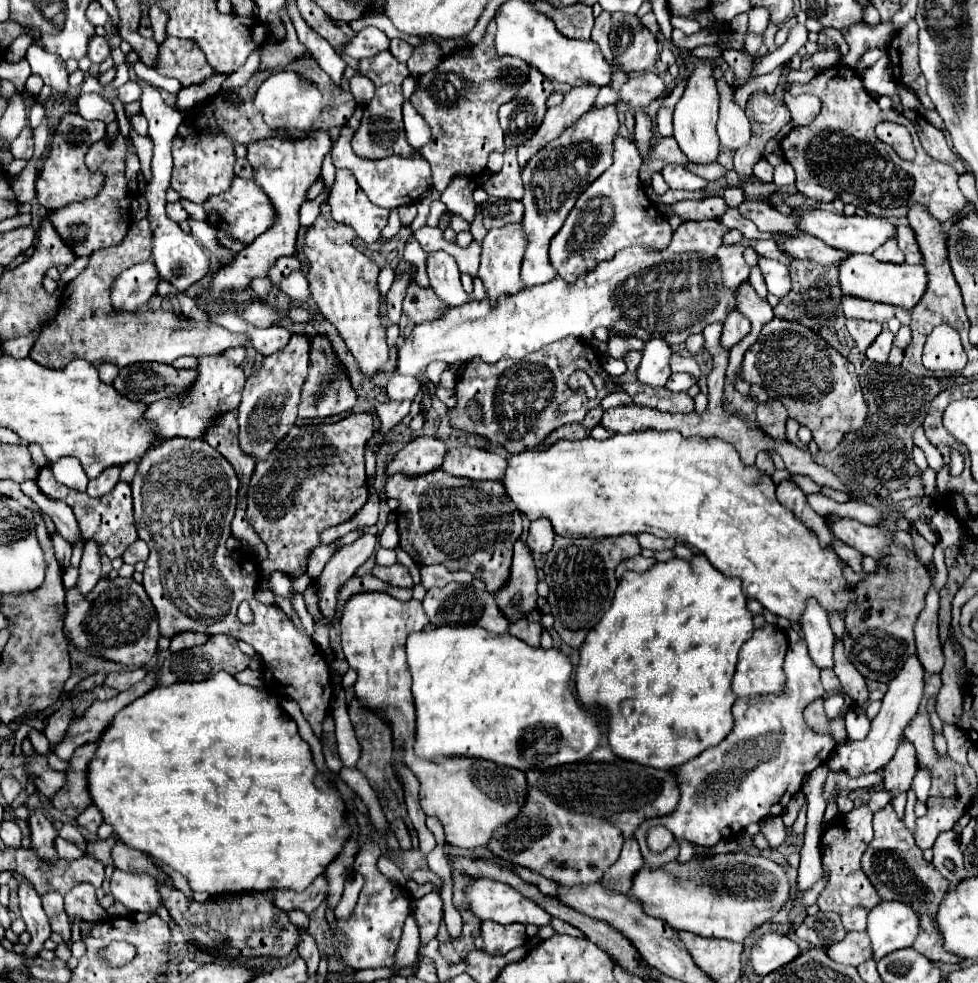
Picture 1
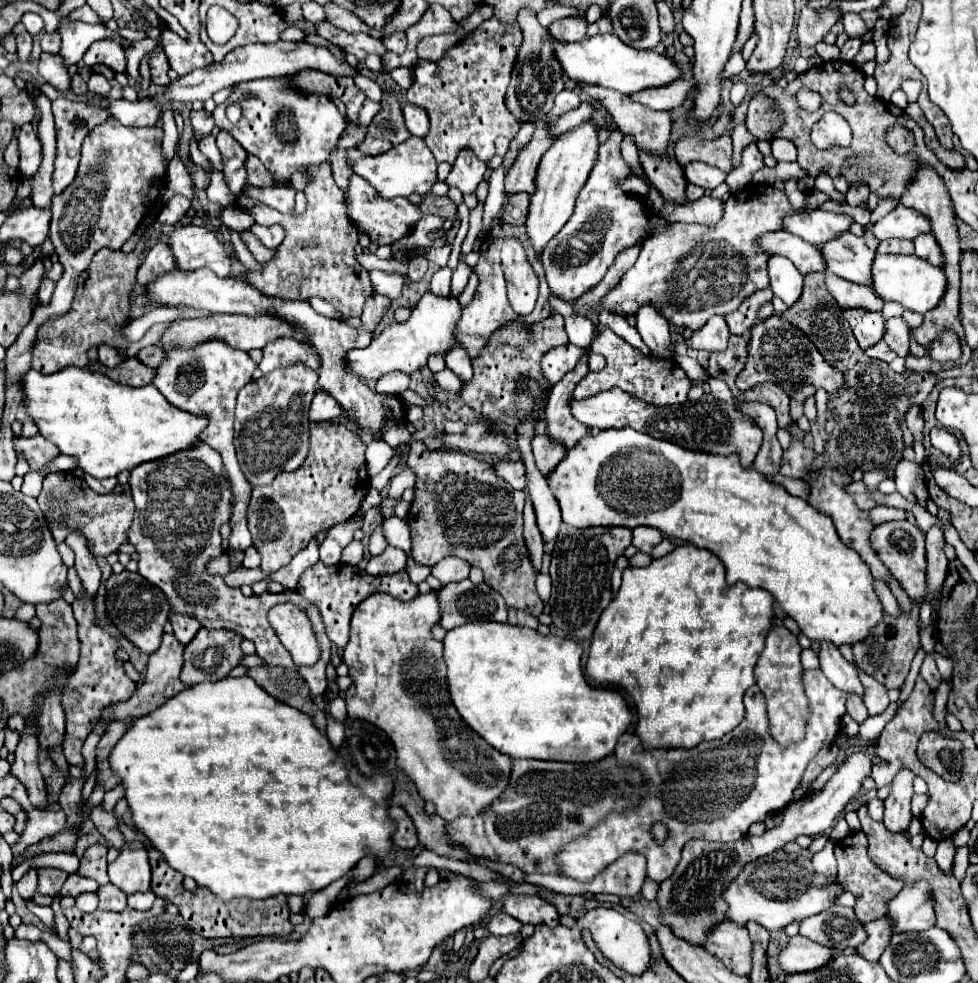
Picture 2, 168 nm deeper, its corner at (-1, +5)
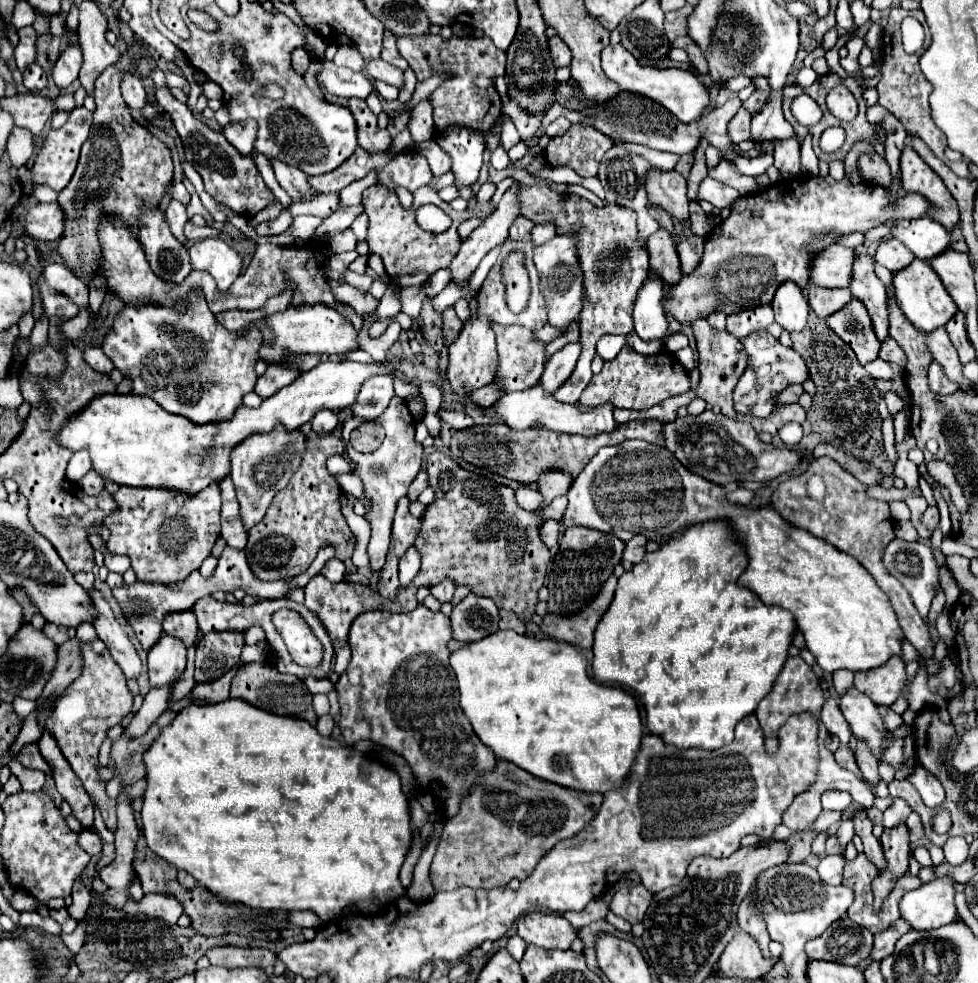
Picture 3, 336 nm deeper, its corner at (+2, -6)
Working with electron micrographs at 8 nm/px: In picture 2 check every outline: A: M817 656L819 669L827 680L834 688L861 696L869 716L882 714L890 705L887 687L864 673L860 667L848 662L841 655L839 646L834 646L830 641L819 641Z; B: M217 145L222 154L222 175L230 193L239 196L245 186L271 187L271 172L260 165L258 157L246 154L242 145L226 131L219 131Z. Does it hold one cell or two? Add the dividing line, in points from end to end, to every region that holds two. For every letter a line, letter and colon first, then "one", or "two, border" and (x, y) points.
A: two, border (855, 666), (863, 689), (861, 695)
B: two, border (248, 154), (244, 161), (246, 185)

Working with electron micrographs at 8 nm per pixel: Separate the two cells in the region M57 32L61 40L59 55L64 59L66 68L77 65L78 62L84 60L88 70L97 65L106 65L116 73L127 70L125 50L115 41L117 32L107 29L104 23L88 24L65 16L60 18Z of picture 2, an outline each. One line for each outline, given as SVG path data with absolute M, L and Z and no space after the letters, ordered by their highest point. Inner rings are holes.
M69 16L60 18L57 32L61 40L59 55L64 59L66 68L82 61L92 43L99 39L115 40L117 37L117 32L107 29L104 23L88 24Z
M99 39L92 43L83 60L88 70L97 65L106 65L116 73L127 70L125 50L113 39Z

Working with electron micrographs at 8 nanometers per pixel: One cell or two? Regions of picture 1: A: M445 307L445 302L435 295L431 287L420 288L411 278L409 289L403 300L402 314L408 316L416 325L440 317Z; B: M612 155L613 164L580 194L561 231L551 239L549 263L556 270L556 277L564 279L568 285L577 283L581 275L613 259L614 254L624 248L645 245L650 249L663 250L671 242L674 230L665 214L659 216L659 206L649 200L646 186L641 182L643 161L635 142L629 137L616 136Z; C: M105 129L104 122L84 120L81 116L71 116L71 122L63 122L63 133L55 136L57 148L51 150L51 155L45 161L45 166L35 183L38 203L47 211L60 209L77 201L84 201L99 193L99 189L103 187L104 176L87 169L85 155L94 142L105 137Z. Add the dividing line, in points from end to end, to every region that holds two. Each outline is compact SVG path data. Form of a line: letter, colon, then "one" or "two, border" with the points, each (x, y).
A: one
B: one
C: one

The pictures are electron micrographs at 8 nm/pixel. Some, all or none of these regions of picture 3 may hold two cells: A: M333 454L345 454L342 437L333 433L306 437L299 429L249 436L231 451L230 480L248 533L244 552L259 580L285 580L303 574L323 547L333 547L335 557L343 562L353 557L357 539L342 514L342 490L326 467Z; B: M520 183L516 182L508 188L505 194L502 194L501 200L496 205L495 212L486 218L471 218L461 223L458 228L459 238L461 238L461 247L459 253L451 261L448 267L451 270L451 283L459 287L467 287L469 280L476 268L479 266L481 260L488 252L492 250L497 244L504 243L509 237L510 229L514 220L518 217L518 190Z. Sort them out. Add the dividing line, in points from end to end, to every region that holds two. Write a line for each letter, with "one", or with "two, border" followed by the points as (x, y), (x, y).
A: two, border (306, 437), (298, 467), (286, 485), (272, 498), (264, 517), (247, 532)
B: two, border (485, 218), (474, 230), (464, 242)

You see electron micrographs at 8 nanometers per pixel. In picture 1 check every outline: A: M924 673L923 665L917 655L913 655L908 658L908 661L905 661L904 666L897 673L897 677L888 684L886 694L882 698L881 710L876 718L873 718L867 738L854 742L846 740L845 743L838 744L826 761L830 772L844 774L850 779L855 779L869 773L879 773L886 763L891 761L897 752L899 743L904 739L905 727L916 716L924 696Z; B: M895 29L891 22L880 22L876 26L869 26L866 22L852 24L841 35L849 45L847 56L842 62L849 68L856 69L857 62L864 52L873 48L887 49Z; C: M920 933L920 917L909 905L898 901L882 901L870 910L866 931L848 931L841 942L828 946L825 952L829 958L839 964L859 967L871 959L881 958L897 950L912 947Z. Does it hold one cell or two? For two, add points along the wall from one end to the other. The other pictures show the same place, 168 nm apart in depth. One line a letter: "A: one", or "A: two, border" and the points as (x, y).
A: one
B: one
C: two, border (866, 931), (872, 948), (873, 958)

